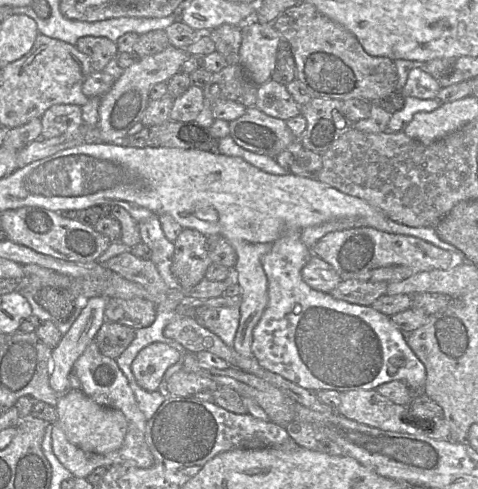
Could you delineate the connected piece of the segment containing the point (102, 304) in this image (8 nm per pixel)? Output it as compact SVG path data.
M104 296L88 298L78 318L52 350L50 385L58 395L72 390L69 374L77 359L95 339L98 330L105 322L107 302L108 298Z

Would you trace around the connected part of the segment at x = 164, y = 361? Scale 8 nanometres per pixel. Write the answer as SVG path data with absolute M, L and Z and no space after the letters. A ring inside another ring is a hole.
M163 342L143 348L132 362L137 384L146 391L157 391L165 372L180 359L180 352Z

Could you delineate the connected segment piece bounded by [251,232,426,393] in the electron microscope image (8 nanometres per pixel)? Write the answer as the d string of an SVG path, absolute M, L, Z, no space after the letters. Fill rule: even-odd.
M301 232L281 235L262 258L268 279L268 304L253 330L252 352L259 364L270 372L311 391L373 390L379 385L400 380L410 389L425 386L426 370L409 347L404 332L391 317L363 306L334 298L330 293L317 291L307 285L301 275L312 250L301 240Z

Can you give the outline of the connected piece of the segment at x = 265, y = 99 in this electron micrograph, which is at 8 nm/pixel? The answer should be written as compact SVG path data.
M272 78L258 85L255 107L284 121L301 113L301 106L292 98L286 86Z

